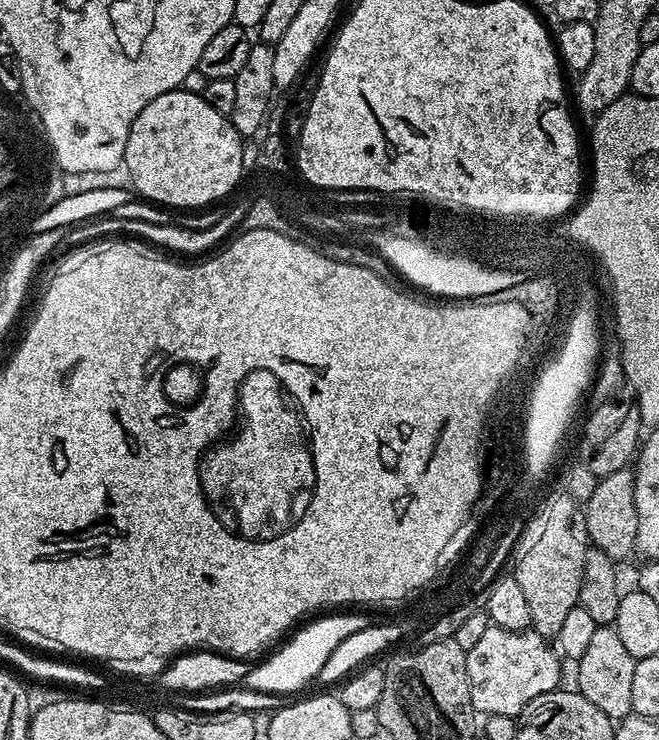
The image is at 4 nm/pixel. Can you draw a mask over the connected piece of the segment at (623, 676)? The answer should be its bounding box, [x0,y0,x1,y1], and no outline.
[575,627,637,722]

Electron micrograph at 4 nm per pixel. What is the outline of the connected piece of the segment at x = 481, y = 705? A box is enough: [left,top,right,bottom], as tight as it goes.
[466,626,561,717]

